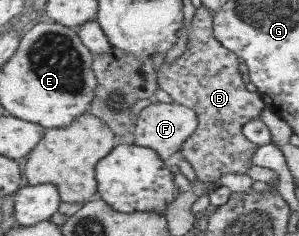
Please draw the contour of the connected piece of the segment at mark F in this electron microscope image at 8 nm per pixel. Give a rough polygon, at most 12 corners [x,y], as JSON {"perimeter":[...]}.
{"perimeter":[[152,102],[135,124],[134,144],[164,159],[197,131],[193,108]]}

